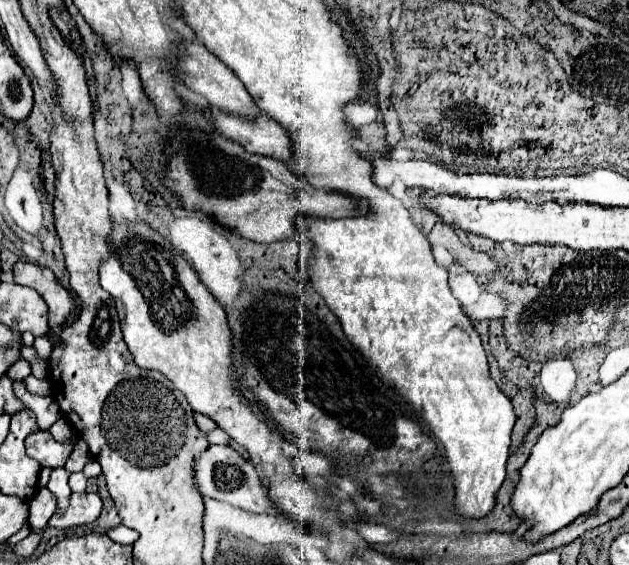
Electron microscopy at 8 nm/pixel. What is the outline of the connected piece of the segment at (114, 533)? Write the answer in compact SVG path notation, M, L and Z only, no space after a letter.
M122 524L114 529L110 529L107 534L113 541L123 545L133 545L139 538L137 531Z

